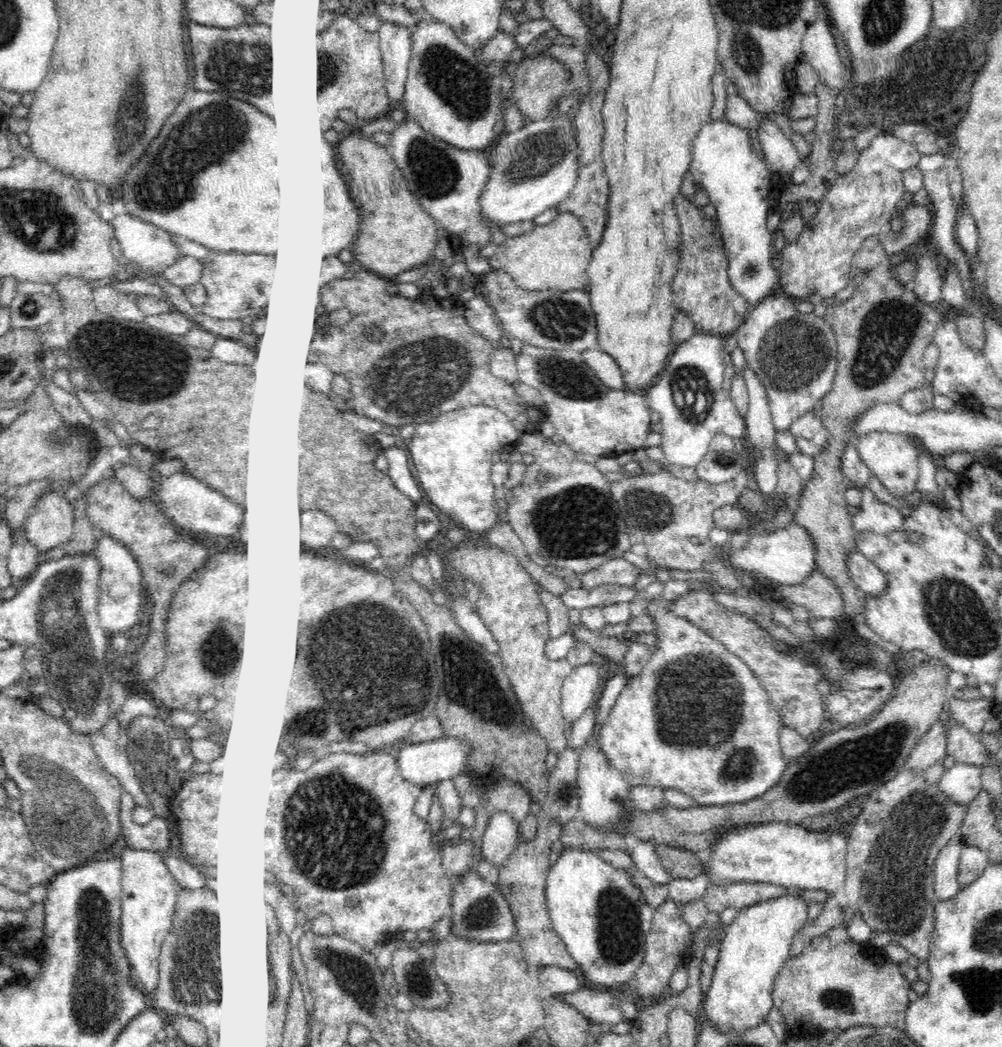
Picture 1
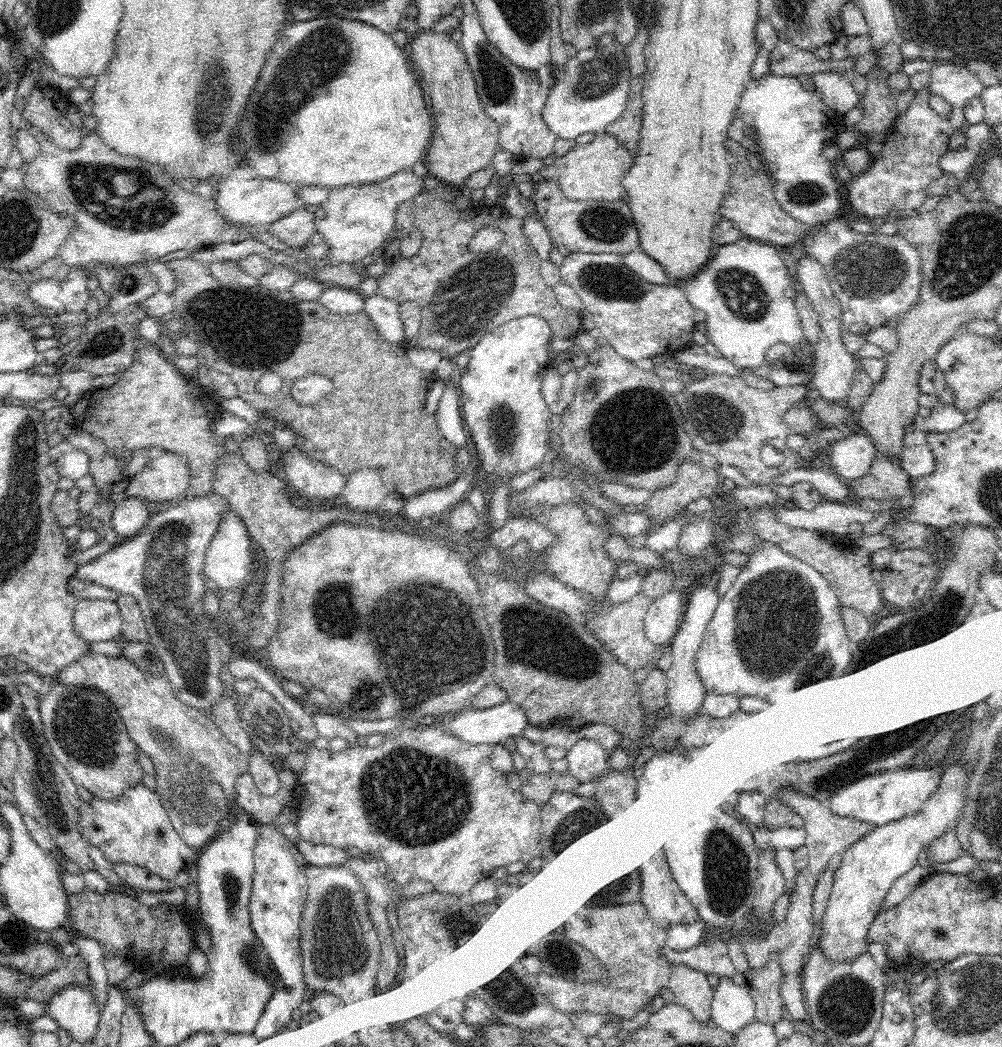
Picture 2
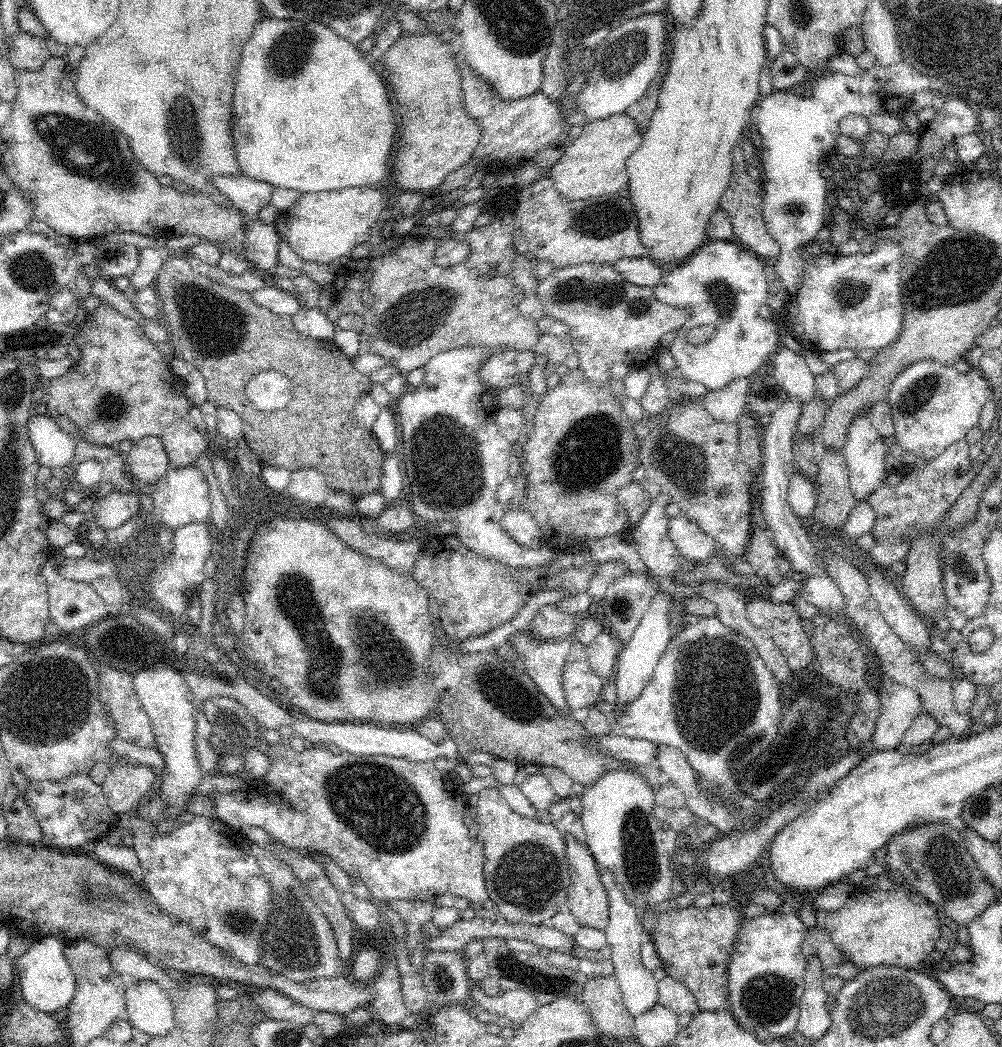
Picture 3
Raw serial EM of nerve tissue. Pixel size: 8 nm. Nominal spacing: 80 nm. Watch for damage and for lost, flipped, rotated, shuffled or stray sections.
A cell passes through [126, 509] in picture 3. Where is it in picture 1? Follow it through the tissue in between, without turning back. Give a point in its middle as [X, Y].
[24, 558]

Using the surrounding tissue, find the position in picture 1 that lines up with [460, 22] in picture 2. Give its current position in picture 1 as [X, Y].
[394, 121]

